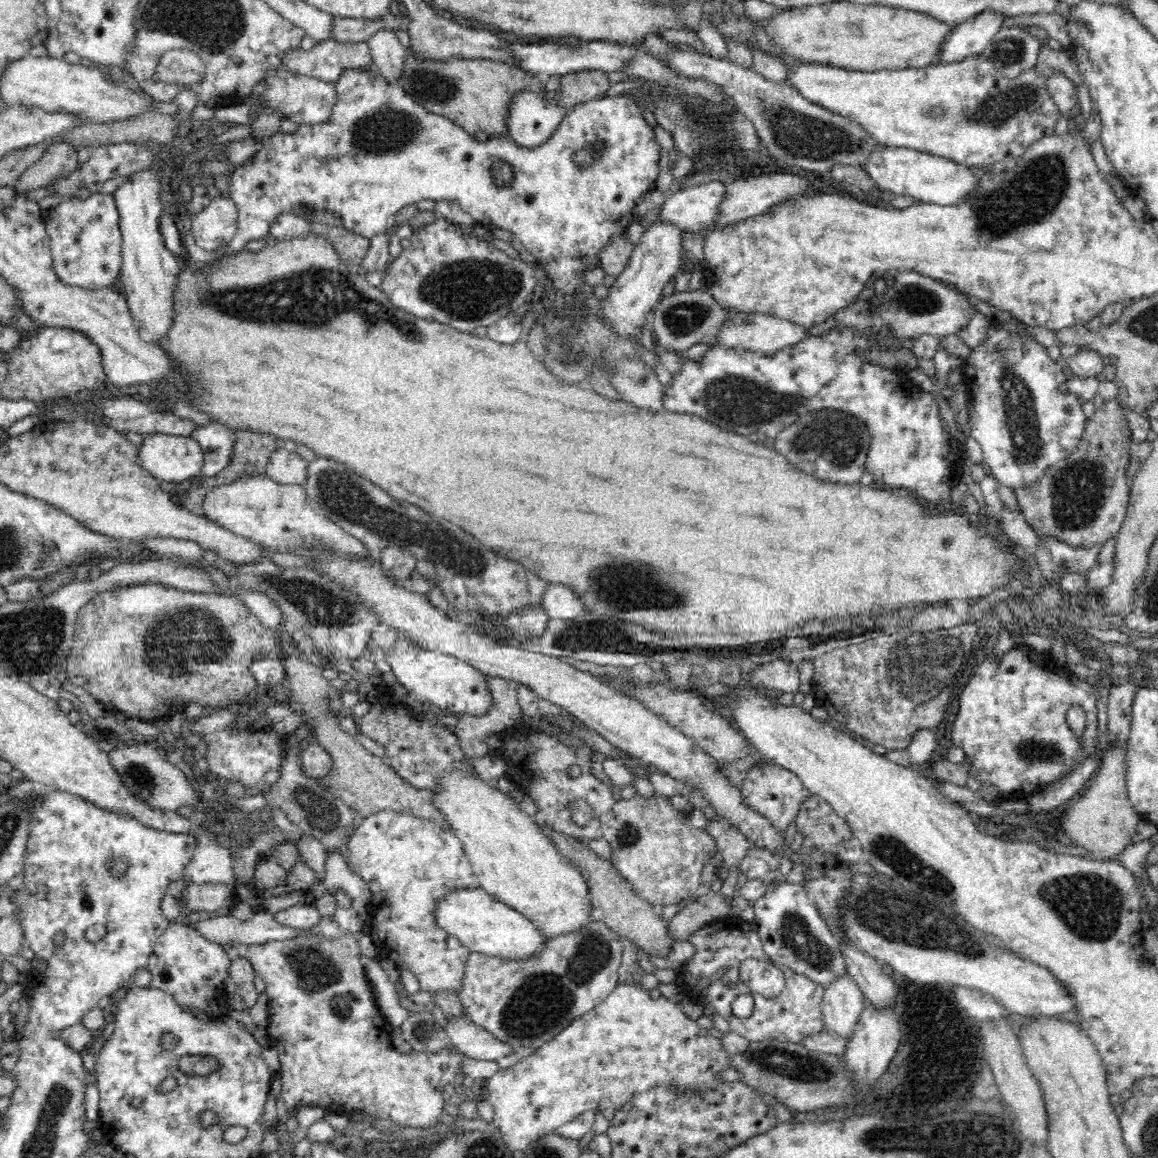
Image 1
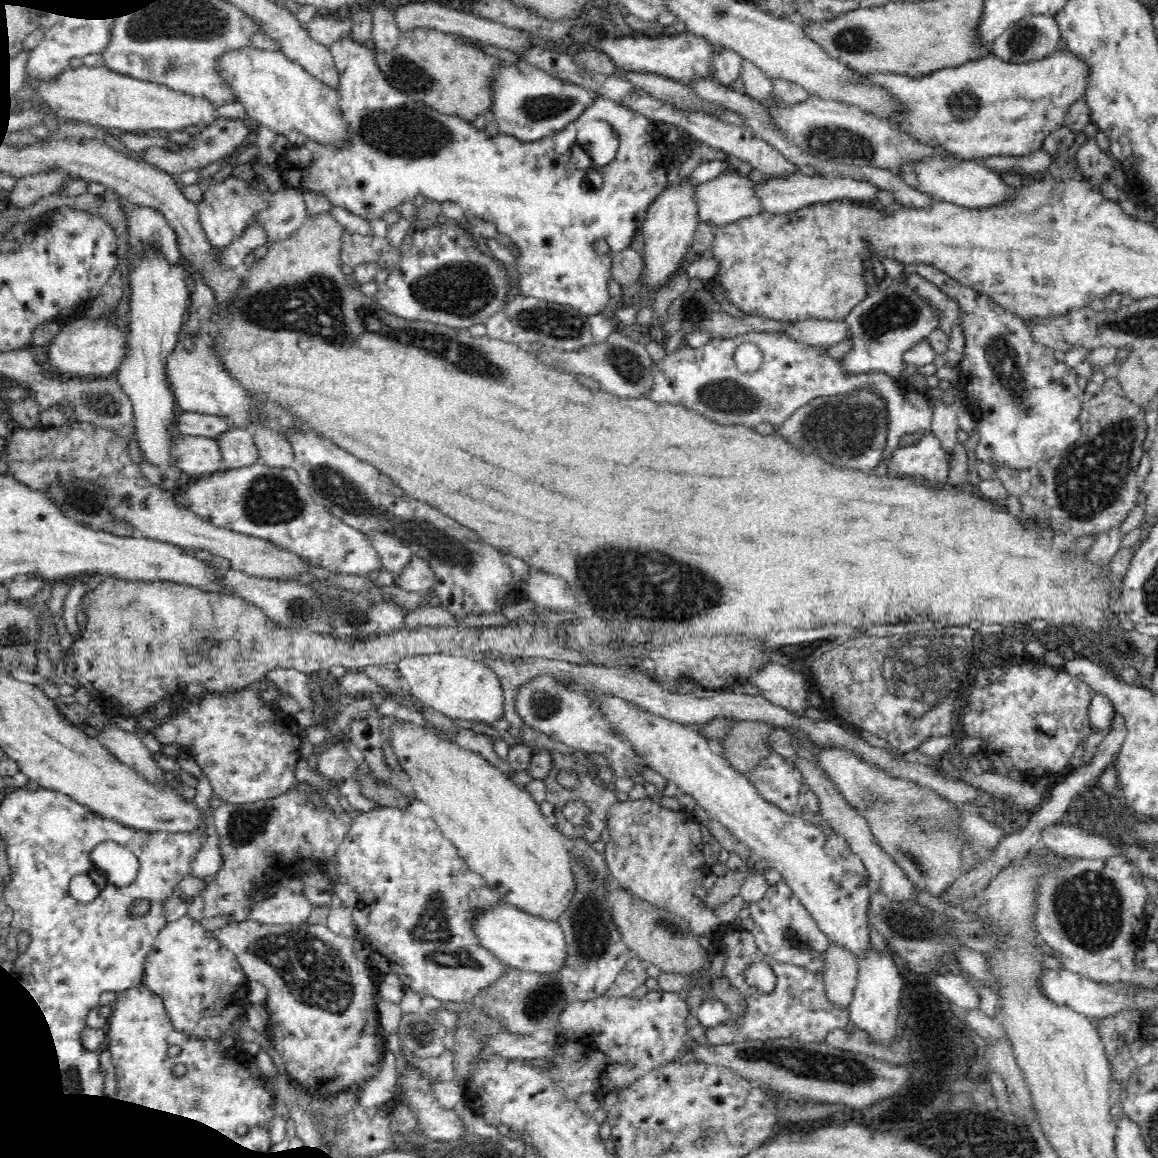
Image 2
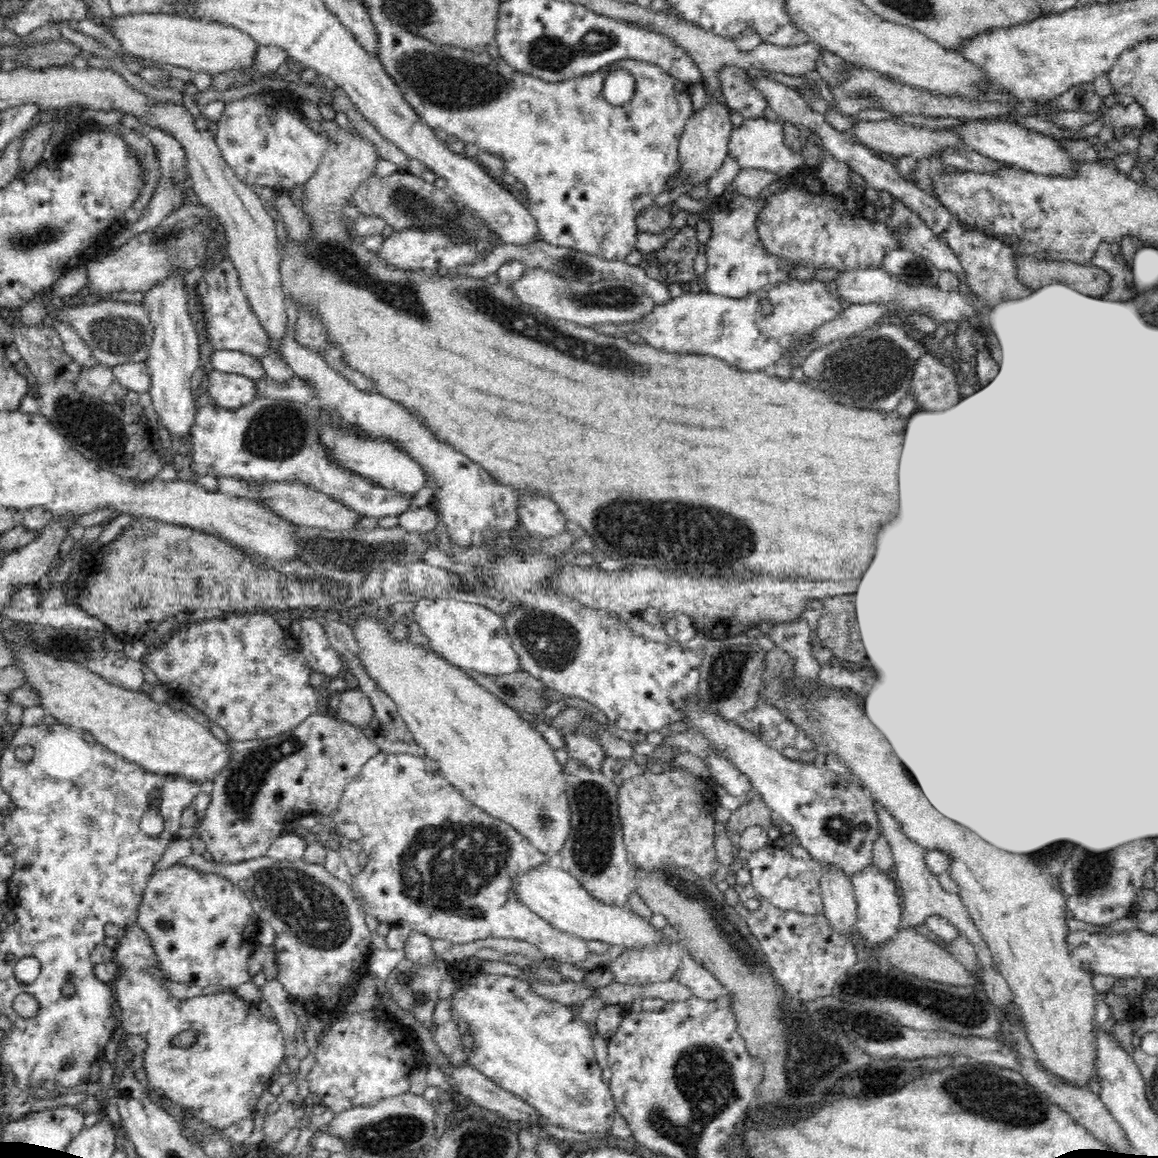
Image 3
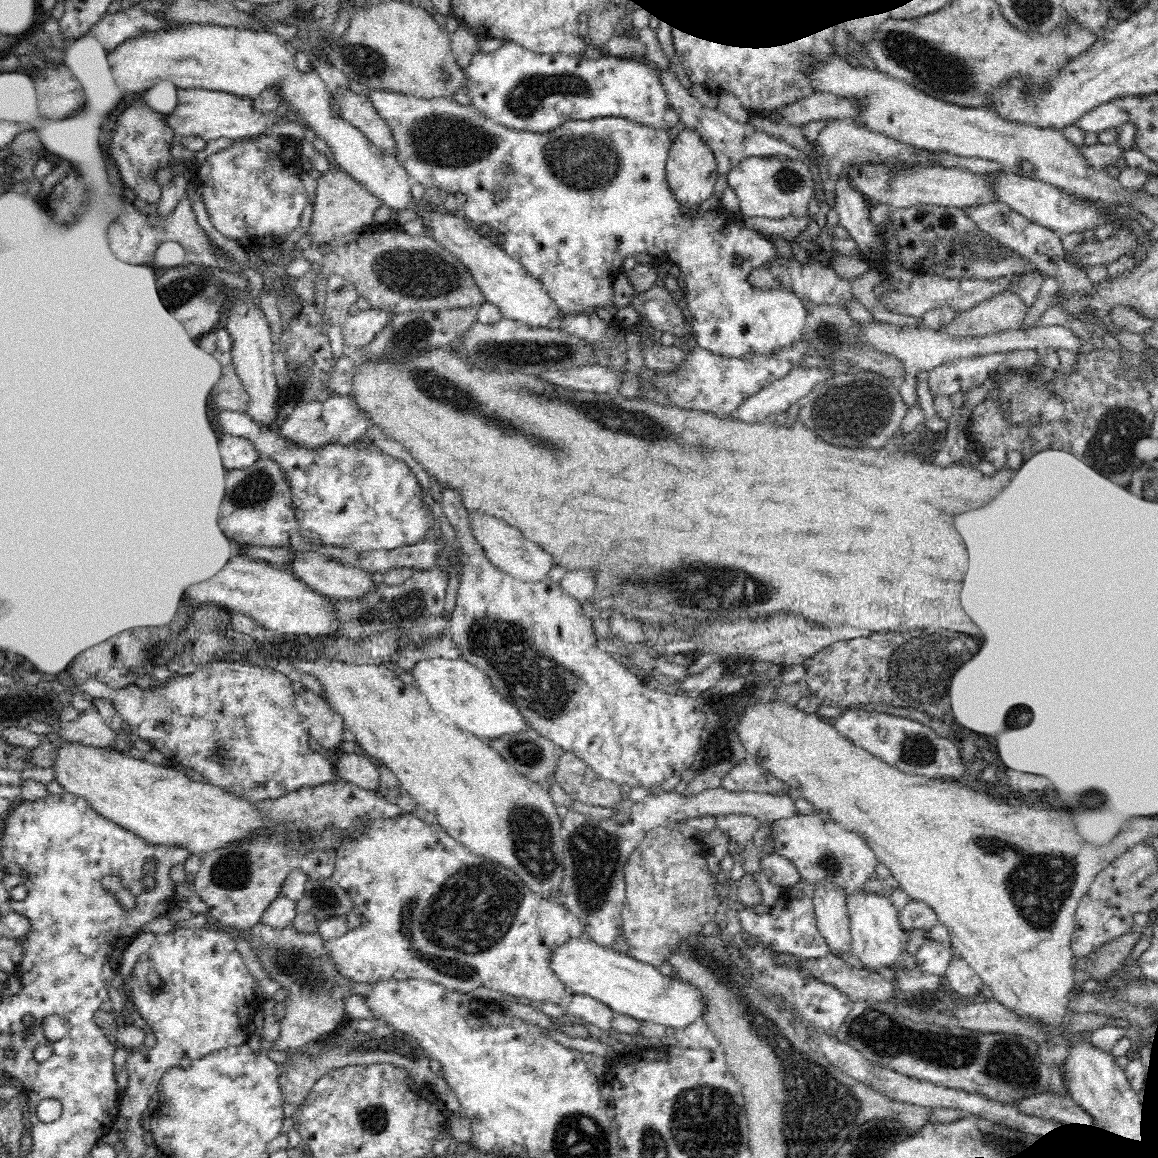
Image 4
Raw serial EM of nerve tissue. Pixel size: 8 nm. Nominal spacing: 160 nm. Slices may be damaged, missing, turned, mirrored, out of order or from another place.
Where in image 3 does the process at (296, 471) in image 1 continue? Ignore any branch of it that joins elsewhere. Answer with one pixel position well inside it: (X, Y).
(252, 245)

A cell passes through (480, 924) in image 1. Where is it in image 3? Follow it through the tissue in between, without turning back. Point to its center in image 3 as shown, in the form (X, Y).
(553, 894)

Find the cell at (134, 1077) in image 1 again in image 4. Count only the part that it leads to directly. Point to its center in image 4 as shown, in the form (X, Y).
(218, 1117)

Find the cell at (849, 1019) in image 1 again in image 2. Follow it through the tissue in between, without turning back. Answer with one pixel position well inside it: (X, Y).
(841, 968)

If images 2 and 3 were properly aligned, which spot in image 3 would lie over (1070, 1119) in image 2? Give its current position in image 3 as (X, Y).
(1067, 1077)

